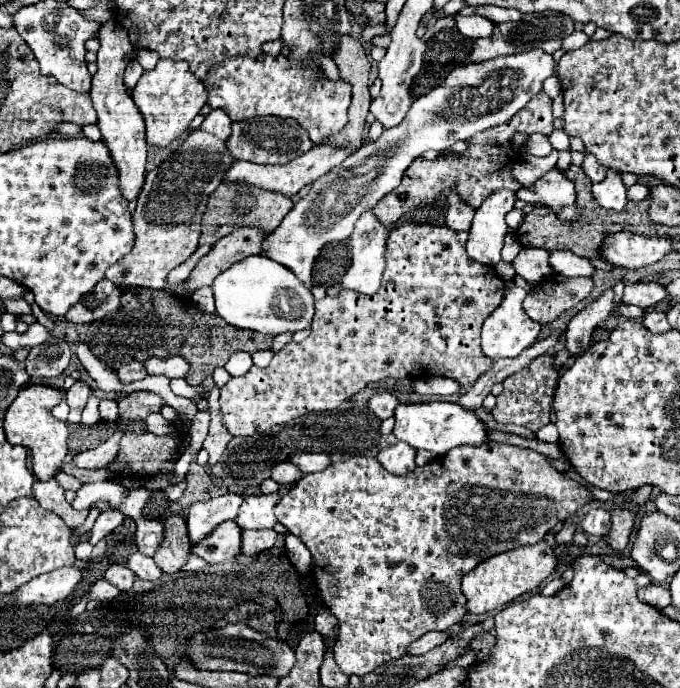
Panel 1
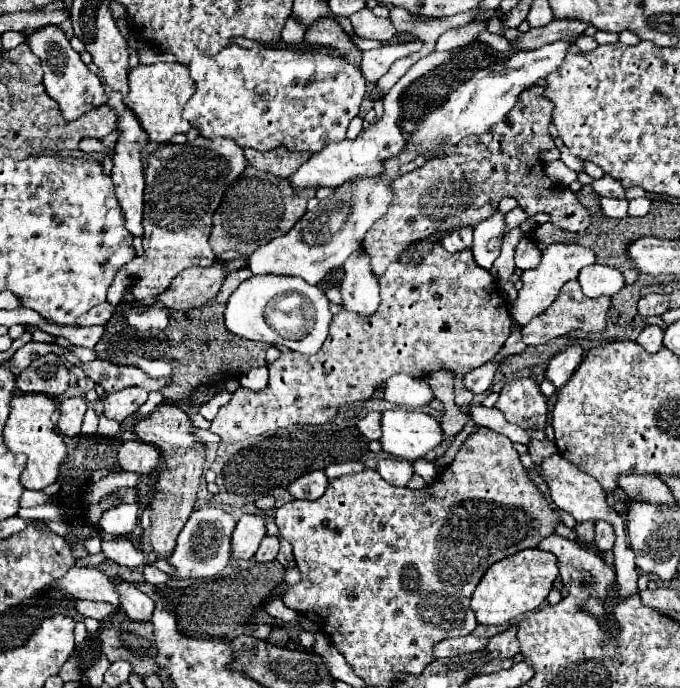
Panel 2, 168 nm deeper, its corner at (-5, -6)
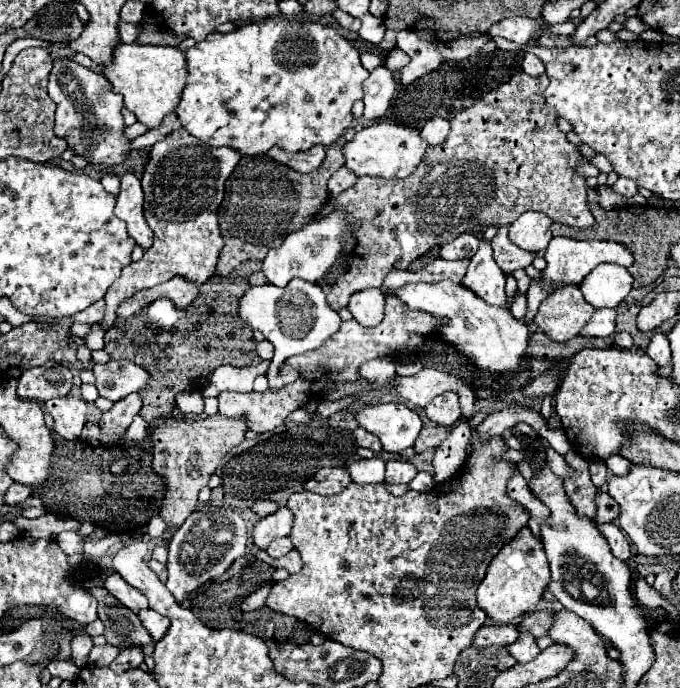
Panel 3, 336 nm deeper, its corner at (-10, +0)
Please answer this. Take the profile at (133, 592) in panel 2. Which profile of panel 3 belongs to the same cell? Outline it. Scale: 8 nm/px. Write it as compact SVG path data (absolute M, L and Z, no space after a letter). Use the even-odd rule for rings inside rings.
M143 609L143 613L139 613L139 619L143 621L143 627L151 633L151 639L153 639L153 641L163 639L163 635L167 633L167 629L169 629L169 625L171 625L171 621L169 621L167 617L159 615L159 613L153 611L153 609Z

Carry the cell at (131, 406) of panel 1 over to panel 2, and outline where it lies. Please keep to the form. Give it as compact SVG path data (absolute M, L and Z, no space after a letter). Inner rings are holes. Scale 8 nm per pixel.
M160 403L156 411L152 411L150 417L138 419L134 425L134 433L152 445L158 445L164 455L164 465L160 469L158 481L156 481L156 497L152 499L152 533L150 543L158 559L168 559L170 553L176 547L176 539L188 521L192 513L192 505L196 501L198 491L198 479L202 477L202 465L204 465L204 447L198 443L198 439L192 435L192 423L188 415L172 405L172 403Z

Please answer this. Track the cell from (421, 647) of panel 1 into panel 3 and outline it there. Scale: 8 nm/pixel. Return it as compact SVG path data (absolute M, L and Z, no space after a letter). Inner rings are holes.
M507 623L507 625L483 625L479 633L475 635L473 645L475 647L489 647L489 645L511 645L519 637L517 625Z

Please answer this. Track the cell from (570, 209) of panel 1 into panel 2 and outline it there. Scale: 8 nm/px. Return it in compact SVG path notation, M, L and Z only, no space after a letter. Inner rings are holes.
M534 85L530 91L524 91L522 97L518 99L518 107L510 111L506 117L506 123L498 123L490 135L480 135L480 137L470 137L462 139L462 143L456 147L454 155L440 155L440 157L430 157L424 167L418 167L412 173L406 173L398 177L392 183L394 189L394 203L390 205L390 211L372 225L372 229L366 233L364 247L372 257L372 271L380 277L382 271L392 263L392 259L398 259L400 251L406 249L412 241L424 239L428 235L434 235L436 231L452 231L462 225L476 225L482 219L490 217L490 211L498 207L502 197L516 197L520 207L528 211L528 215L534 215L538 211L546 211L552 215L552 223L560 229L566 231L586 231L590 227L590 213L588 209L576 199L576 195L568 187L560 187L552 183L542 169L542 161L538 161L538 153L552 149L554 139L548 131L552 123L552 109L554 103L544 95L544 87Z

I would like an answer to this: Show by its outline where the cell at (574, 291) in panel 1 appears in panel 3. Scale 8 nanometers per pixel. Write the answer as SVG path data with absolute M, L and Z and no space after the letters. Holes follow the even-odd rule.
M569 285L553 291L537 311L535 323L553 341L569 341L593 315L595 307L587 305L579 285Z

